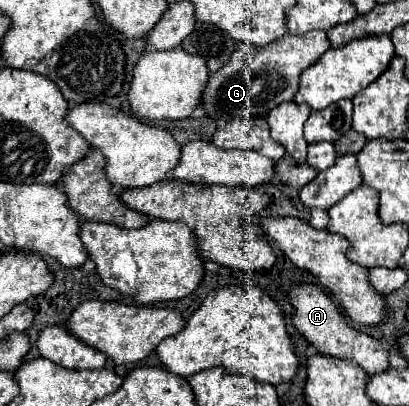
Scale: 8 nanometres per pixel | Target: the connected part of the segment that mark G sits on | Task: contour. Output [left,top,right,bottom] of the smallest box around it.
[203,32,331,120]

